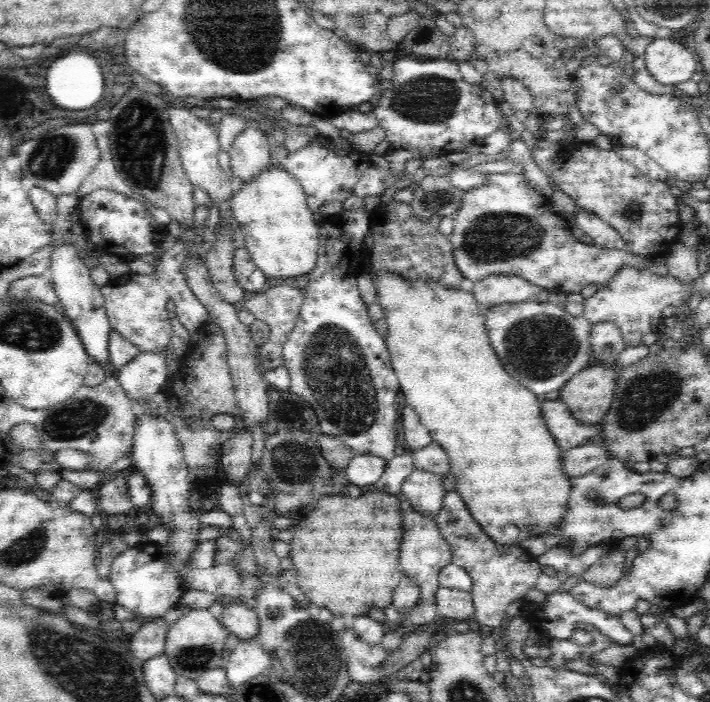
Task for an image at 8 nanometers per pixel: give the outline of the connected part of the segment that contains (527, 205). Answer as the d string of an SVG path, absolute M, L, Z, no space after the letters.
M494 173L486 174L487 182L470 191L463 192L460 207L456 208L454 231L448 237L453 248L455 263L464 278L476 282L492 274L510 274L524 278L551 294L566 294L582 291L588 284L600 284L606 287L610 278L622 268L633 266L638 270L647 268L656 274L668 274L664 262L653 264L640 257L634 257L627 249L606 248L605 246L586 245L572 237L570 224L564 218L558 218L553 211L550 198L538 194L530 186L523 174Z

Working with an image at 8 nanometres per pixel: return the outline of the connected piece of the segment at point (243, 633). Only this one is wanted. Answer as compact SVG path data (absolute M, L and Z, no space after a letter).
M243 602L222 604L220 619L226 629L239 639L238 642L248 641L257 636L259 630L257 612Z

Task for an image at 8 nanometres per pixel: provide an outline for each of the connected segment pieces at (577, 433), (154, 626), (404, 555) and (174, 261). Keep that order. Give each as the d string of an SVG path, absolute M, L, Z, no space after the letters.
M560 399L545 400L541 403L541 411L552 437L564 451L583 446L600 432L599 425L584 424L576 420L572 411Z
M163 618L143 624L139 630L130 636L130 653L133 658L148 661L164 653L169 625Z
M400 496L400 499L401 517L404 522L404 540L400 546L400 570L403 575L410 577L412 582L418 584L418 602L411 610L410 617L418 628L423 628L441 620L436 602L436 593L440 588L438 575L447 564L451 563L452 555L450 545L444 541L442 533L438 530L437 521L430 521L420 511L412 509L403 496Z
M176 241L170 250L164 251L160 260L156 261L152 273L122 275L99 289L111 329L120 334L124 340L132 343L139 352L164 355L166 349L171 347L170 338L174 332L170 316L168 316L168 302L176 304L175 313L179 319L186 322L191 334L207 322L206 307L198 301L187 283L187 278L182 273L186 260L186 251L184 251L182 241Z

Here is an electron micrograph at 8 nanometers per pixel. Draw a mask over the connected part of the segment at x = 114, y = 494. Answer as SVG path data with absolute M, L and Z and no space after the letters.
M122 474L114 475L108 482L100 485L96 489L96 506L100 514L118 515L127 513L133 508L130 497L128 497L128 487L126 487L127 477Z

